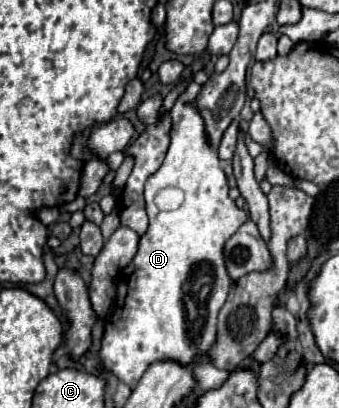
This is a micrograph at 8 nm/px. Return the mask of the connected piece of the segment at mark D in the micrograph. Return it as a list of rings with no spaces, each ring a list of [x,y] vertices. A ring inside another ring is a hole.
[[[190,81],[170,109],[170,147],[162,167],[146,181],[144,187],[150,223],[146,233],[140,237],[138,253],[134,255],[132,263],[120,273],[122,283],[118,283],[118,297],[114,301],[116,309],[106,319],[104,337],[98,351],[102,365],[132,389],[136,387],[146,367],[154,361],[176,359],[180,363],[190,363],[196,355],[210,351],[212,343],[216,341],[218,309],[224,305],[232,285],[232,279],[226,273],[224,265],[224,245],[248,219],[246,211],[238,209],[236,203],[230,199],[228,181],[220,167],[218,153],[206,137],[202,113],[196,105],[200,91],[202,85]],[[166,189],[182,191],[182,203],[164,203],[166,197],[162,197],[162,191]]]

